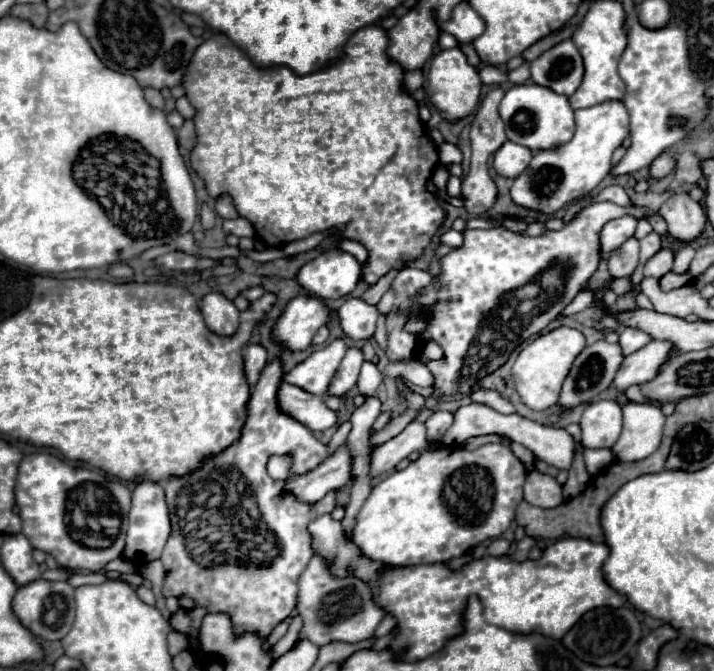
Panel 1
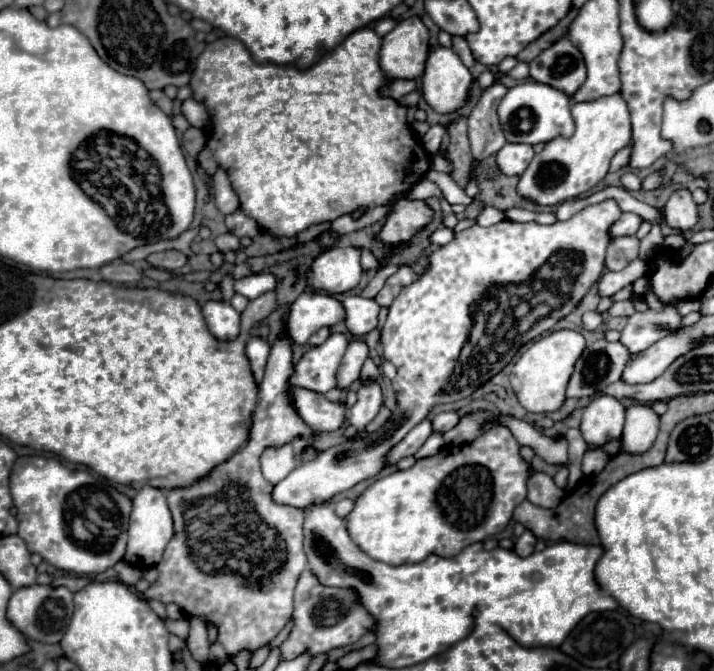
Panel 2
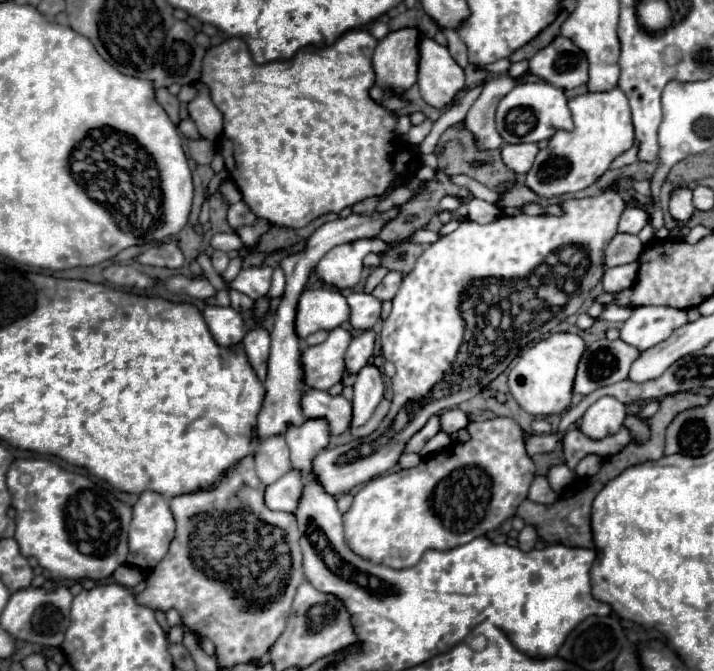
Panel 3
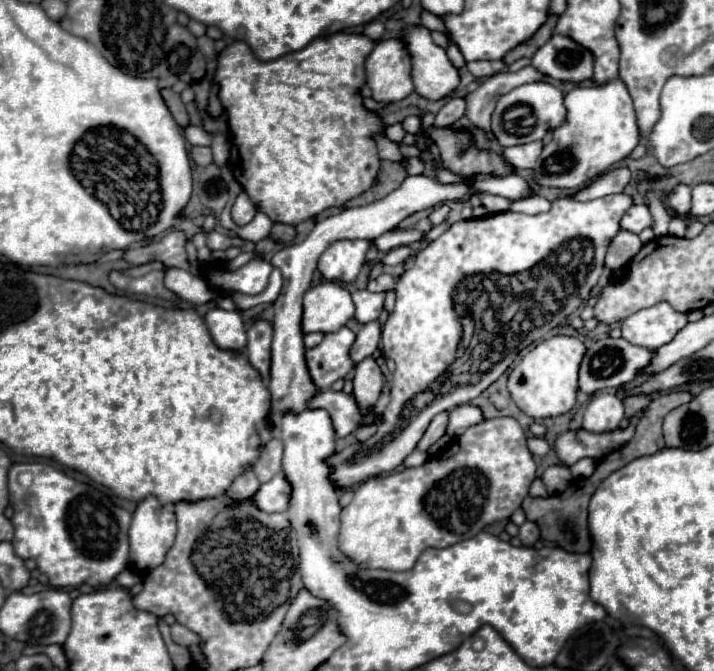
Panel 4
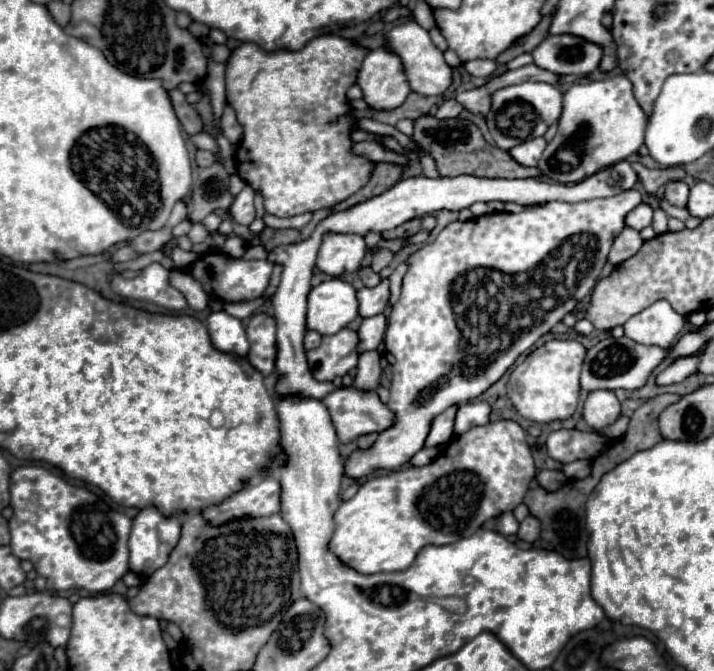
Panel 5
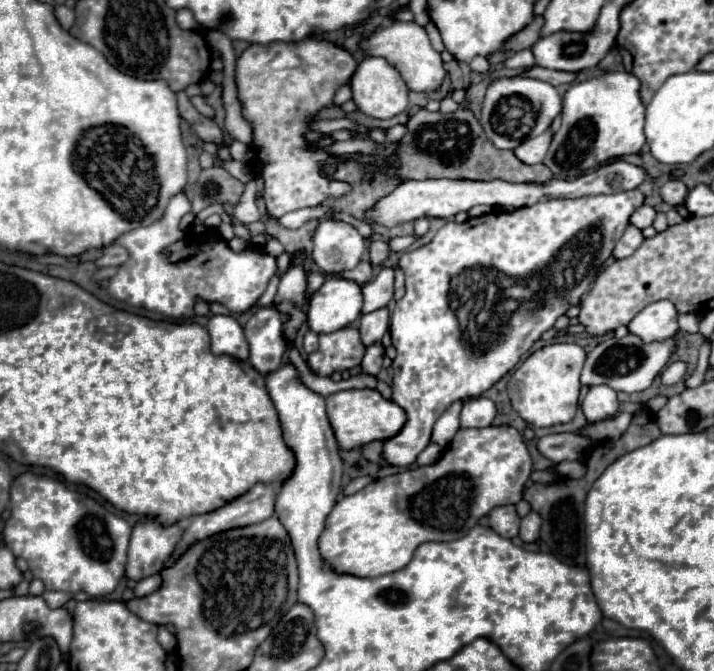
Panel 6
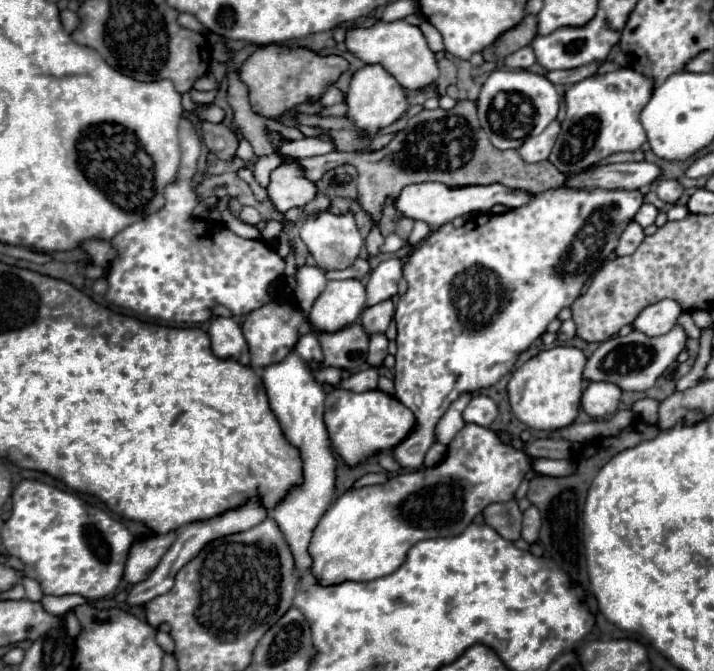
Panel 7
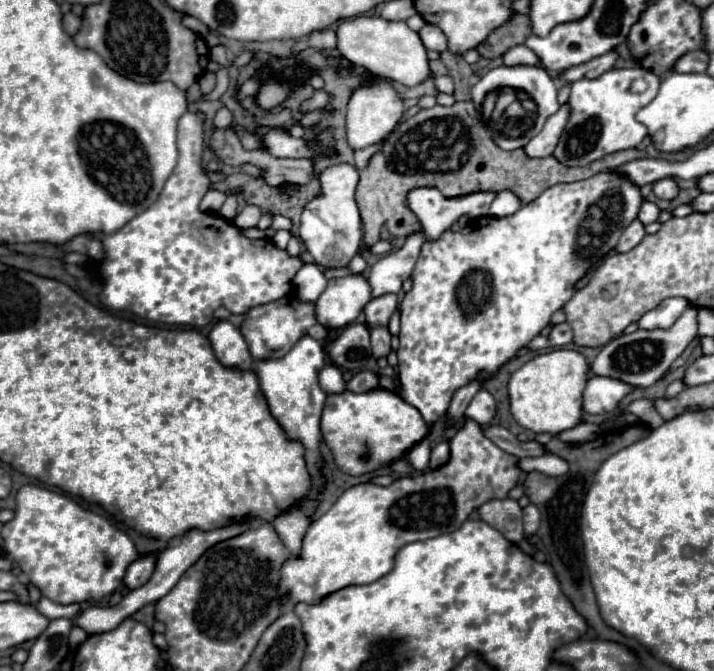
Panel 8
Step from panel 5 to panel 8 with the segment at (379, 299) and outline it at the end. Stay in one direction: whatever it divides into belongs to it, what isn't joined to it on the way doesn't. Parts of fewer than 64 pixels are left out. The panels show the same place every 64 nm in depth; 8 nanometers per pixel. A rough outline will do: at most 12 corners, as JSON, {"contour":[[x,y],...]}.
{"contour":[[424,230],[370,268],[372,298],[398,294],[410,276]]}

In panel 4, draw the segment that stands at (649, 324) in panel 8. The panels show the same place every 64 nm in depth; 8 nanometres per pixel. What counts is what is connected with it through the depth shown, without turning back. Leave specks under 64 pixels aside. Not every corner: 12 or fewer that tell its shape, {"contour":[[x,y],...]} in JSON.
{"contour":[[668,302],[634,312],[622,338],[658,348],[688,324]]}

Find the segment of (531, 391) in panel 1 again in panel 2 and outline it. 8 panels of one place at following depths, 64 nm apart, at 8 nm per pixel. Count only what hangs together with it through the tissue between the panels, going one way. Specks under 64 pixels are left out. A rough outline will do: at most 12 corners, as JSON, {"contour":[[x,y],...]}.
{"contour":[[576,330],[536,340],[510,380],[528,412],[554,412],[584,350]]}

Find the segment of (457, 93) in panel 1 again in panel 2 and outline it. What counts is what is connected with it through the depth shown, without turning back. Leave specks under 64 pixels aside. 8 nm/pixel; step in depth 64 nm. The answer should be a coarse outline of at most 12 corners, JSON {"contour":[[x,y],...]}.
{"contour":[[432,48],[422,94],[440,114],[468,104],[472,72],[452,48]]}

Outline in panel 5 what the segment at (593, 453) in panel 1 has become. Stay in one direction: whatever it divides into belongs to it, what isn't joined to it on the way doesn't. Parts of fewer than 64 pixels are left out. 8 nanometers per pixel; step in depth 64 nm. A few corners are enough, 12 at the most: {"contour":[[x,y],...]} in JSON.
{"contour":[[588,460],[564,464],[568,478],[586,478],[590,474]]}

